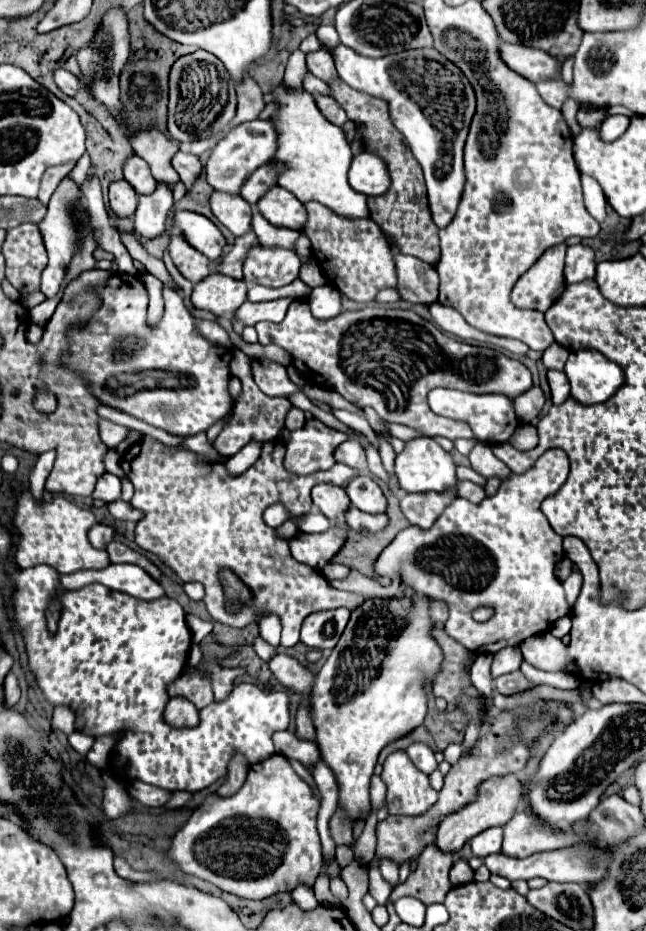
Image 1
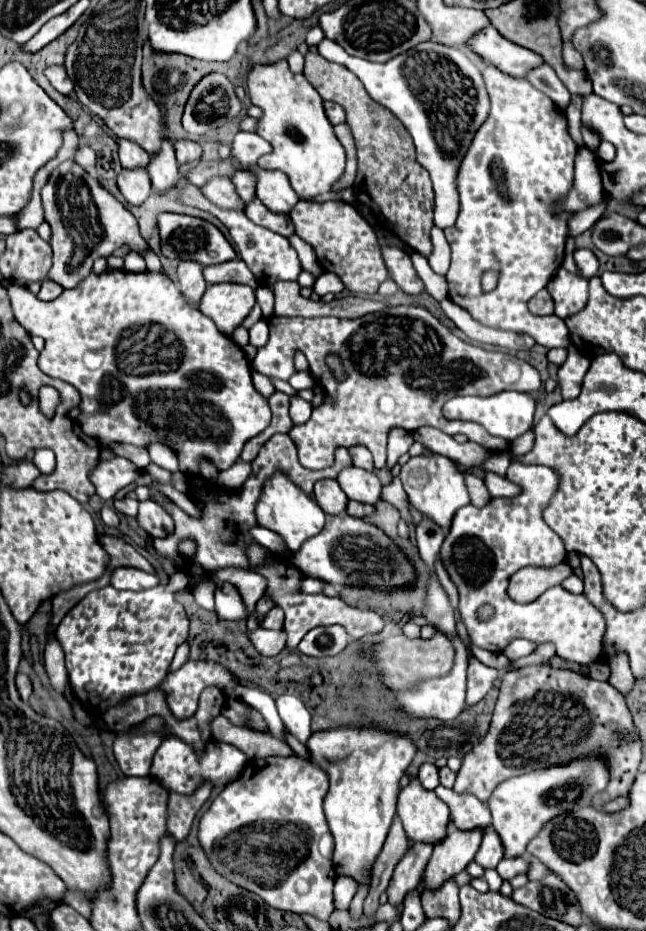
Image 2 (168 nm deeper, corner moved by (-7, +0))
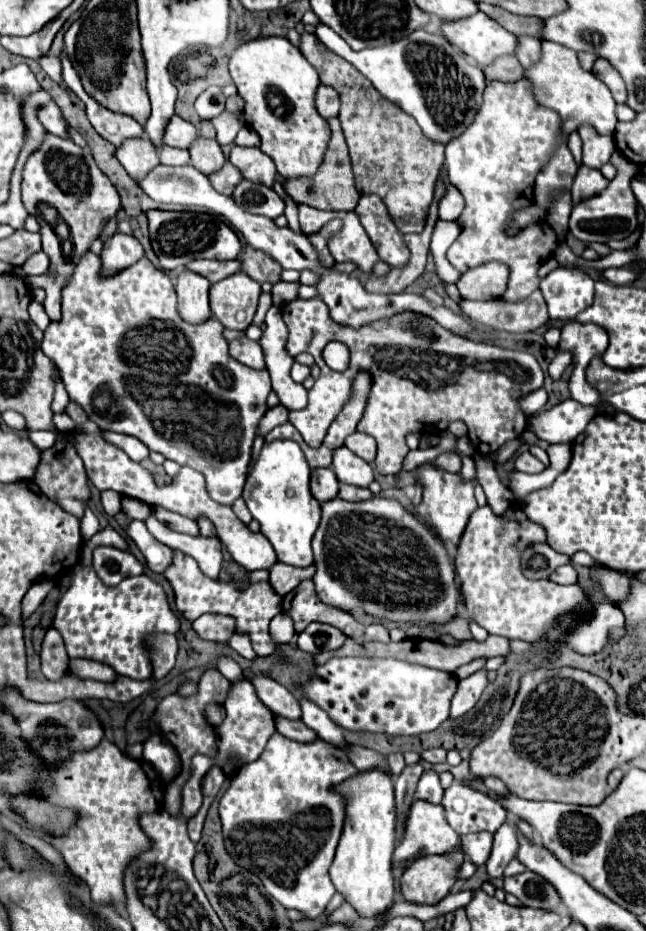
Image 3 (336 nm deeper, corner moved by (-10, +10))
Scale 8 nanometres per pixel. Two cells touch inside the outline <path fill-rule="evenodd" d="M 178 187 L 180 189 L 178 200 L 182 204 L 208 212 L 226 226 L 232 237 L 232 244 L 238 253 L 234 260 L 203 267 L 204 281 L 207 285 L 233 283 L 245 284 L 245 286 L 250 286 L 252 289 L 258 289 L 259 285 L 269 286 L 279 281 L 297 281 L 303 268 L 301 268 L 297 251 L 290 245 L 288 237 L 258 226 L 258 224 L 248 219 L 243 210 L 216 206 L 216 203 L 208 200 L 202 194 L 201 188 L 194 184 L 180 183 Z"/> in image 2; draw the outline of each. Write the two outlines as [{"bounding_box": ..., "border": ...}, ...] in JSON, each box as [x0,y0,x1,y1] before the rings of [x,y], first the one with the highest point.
[{"bounding_box":[178,183,303,285],"border":[[[191,183],[178,184],[180,194],[178,194],[178,200],[185,206],[197,208],[197,210],[203,210],[218,218],[224,226],[230,232],[232,237],[232,244],[234,245],[238,256],[248,269],[254,274],[259,285],[274,284],[279,281],[297,281],[298,275],[303,271],[301,268],[301,262],[297,251],[290,245],[288,237],[284,237],[281,234],[276,234],[268,228],[258,226],[255,222],[248,219],[247,214],[244,214],[243,210],[236,210],[235,208],[225,208],[216,206],[211,200],[208,200],[204,194],[202,194],[201,188]]]},{"bounding_box":[203,256,259,289],"border":[[[239,256],[220,264],[203,267],[204,281],[207,285],[220,283],[245,284],[258,289],[259,282]]]}]

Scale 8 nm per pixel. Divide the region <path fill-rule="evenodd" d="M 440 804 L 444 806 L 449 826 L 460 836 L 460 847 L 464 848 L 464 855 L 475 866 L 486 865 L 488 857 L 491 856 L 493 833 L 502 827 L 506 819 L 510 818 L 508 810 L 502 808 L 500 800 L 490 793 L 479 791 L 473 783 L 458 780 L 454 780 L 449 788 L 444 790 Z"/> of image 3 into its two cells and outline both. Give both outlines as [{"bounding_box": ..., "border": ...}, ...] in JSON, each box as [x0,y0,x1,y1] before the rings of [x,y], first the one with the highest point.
[{"bounding_box":[440,780,510,836],"border":[[[454,780],[444,790],[440,804],[444,806],[449,826],[459,836],[481,831],[497,832],[510,818],[500,800],[490,793],[479,791],[473,783]]]},{"bounding_box":[460,831,493,867],"border":[[[481,831],[460,836],[460,847],[464,848],[464,855],[479,867],[486,865],[488,857],[491,856],[493,841],[492,832]]]}]

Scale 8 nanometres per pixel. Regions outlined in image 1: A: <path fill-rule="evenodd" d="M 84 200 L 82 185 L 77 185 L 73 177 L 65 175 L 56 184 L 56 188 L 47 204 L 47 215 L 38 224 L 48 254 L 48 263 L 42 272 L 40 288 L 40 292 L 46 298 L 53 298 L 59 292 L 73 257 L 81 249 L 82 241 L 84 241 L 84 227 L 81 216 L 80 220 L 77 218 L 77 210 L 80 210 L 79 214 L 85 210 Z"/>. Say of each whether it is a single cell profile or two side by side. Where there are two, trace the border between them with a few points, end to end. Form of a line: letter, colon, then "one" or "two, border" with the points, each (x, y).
A: one

